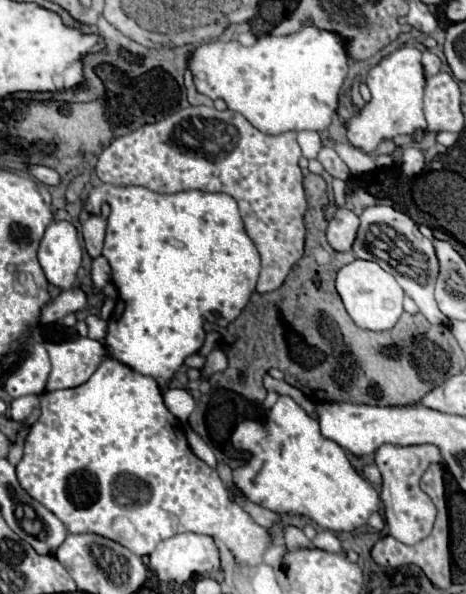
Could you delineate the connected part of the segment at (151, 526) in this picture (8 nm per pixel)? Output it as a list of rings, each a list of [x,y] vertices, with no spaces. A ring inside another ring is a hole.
[[[105,356],[95,374],[81,386],[45,392],[39,402],[41,416],[25,438],[25,454],[17,464],[21,486],[47,510],[51,510],[69,532],[95,532],[127,546],[137,556],[151,554],[155,546],[179,532],[211,534],[223,542],[237,564],[257,566],[263,562],[273,536],[259,526],[239,504],[231,502],[215,468],[197,458],[181,430],[179,420],[165,408],[159,382],[131,370],[127,364]]]

